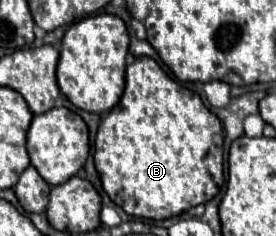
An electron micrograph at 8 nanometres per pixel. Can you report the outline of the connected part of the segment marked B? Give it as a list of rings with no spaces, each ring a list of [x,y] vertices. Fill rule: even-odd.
[[[138,57],[126,69],[126,89],[120,103],[100,121],[94,141],[94,165],[106,195],[128,215],[170,219],[200,203],[208,203],[224,183],[224,133],[220,119],[190,89],[168,77],[150,57]]]

